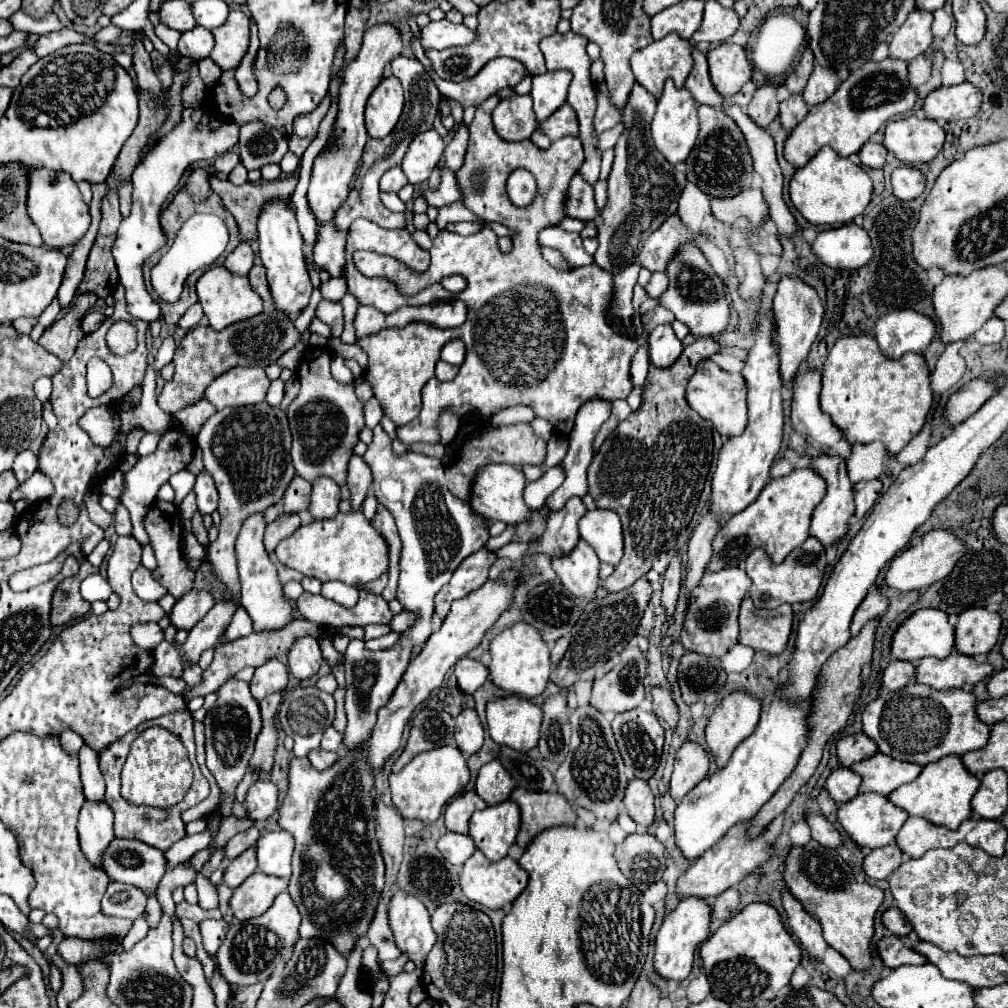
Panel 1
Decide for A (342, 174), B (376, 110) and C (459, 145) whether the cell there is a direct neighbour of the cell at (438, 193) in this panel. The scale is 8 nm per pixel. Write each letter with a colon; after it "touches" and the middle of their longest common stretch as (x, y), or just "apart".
A: apart
B: apart
C: touches (446, 165)

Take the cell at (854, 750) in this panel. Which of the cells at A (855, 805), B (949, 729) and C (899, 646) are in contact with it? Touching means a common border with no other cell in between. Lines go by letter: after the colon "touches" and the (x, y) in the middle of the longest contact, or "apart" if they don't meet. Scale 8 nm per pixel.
A: apart
B: touches (872, 739)
C: apart

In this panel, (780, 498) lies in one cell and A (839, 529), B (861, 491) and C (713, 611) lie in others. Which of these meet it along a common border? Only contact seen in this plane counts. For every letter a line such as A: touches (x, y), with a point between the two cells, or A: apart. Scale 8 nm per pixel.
A: touches (821, 500)
B: apart
C: touches (724, 567)

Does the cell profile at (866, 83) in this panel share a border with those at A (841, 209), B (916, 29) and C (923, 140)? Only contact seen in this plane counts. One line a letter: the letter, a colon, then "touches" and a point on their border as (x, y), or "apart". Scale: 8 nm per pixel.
A: touches (819, 150)
B: touches (899, 59)
C: touches (892, 119)

